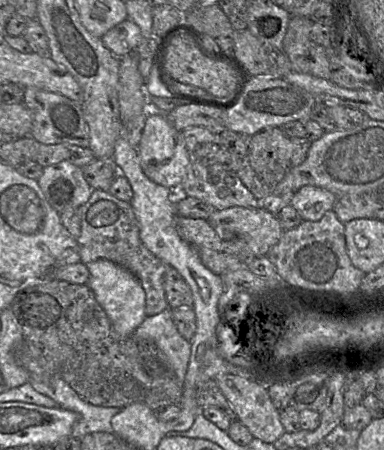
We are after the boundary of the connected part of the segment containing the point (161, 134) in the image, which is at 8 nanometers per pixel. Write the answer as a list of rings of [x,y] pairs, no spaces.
[[[166,113],[147,115],[137,151],[141,168],[151,181],[170,190],[179,191],[192,163],[193,155],[188,152],[181,132],[167,121]]]

